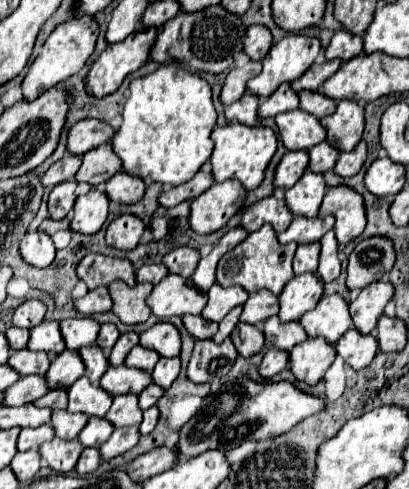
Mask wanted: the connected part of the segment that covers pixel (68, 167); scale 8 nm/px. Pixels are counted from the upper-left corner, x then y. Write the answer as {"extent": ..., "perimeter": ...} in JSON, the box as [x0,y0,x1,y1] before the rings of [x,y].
{"extent":[40,154,82,188],"perimeter":[[[64,154],[62,160],[54,162],[46,174],[42,174],[40,182],[44,188],[54,188],[58,186],[60,182],[66,182],[66,180],[72,180],[74,178],[74,172],[78,172],[78,164],[82,162],[82,158],[76,158],[76,156],[70,156],[70,154]]]}

